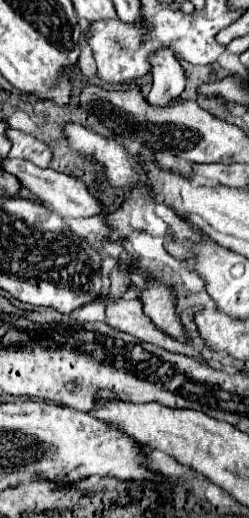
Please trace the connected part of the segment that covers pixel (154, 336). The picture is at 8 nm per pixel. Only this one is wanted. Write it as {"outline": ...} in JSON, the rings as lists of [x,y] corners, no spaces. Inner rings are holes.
{"outline":[[[119,299],[107,307],[107,321],[111,327],[117,327],[123,333],[135,335],[141,341],[155,343],[159,347],[167,347],[173,353],[187,353],[189,357],[201,359],[201,355],[191,347],[191,345],[179,345],[173,337],[167,337],[165,333],[159,333],[151,321],[147,321],[147,315],[143,313],[143,305],[139,299],[135,301],[125,301]]]}

